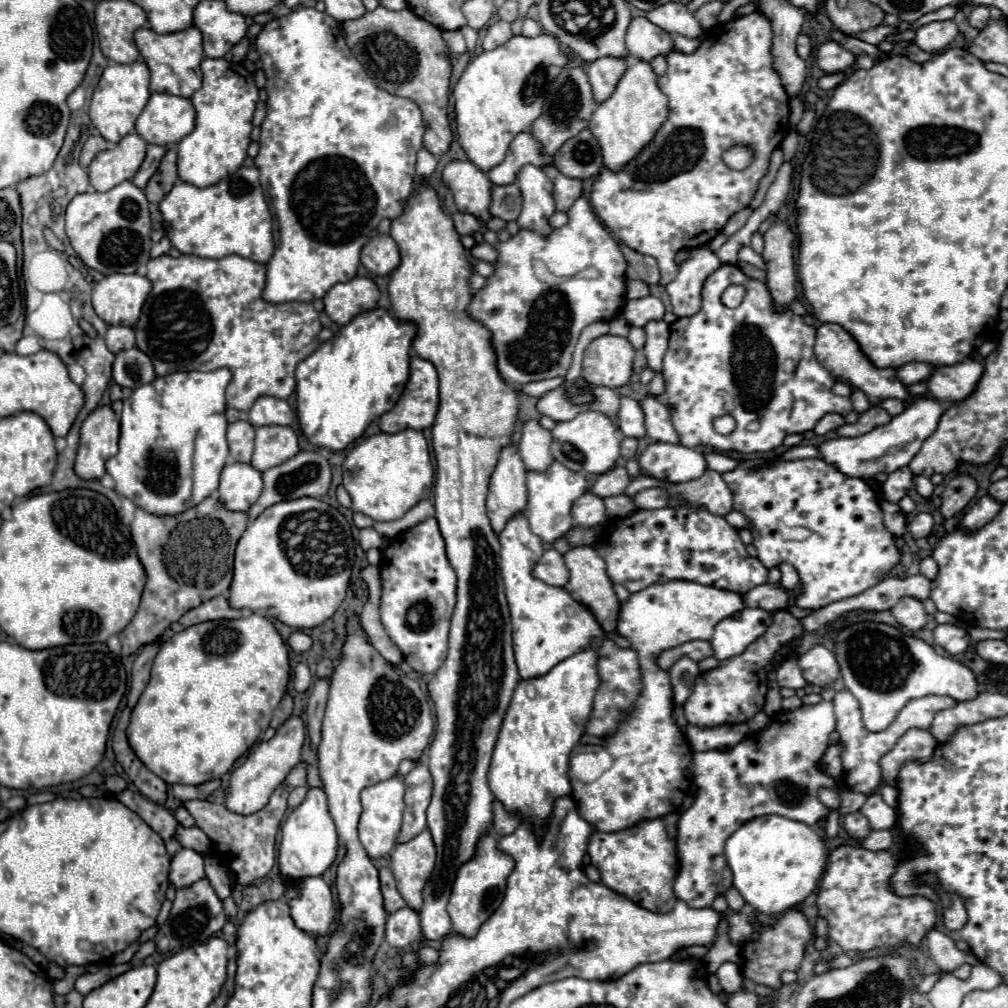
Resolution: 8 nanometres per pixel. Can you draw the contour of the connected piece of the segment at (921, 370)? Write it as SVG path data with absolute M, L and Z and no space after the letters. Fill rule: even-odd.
M905 364L897 370L897 378L903 384L911 386L911 384L927 380L933 374L933 370L935 370L935 366L931 366L931 364Z

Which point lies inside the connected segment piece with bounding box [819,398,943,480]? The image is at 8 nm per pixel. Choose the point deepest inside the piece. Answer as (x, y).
(891, 446)

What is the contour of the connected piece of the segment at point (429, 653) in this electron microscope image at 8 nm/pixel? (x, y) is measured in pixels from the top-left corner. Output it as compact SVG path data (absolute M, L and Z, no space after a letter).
M427 518L419 522L417 526L397 534L391 544L381 552L381 580L383 580L383 596L381 596L381 622L391 638L391 642L401 650L403 660L419 674L433 674L447 656L447 632L449 632L449 620L455 608L455 588L457 588L457 576L451 568L447 556L445 556L445 542L439 532L437 520Z

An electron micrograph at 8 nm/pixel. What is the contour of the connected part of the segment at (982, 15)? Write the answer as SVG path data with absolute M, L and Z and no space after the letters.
M975 6L971 16L969 16L969 24L977 30L983 30L989 22L989 8L987 6Z

